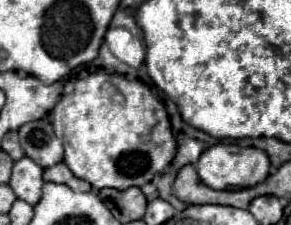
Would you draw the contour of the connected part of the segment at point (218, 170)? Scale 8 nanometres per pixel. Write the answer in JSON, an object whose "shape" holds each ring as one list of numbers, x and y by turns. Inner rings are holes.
{"shape":[[212,145,206,149,198,163,196,171,202,179,212,189,244,189,244,187,254,187,262,183,270,174,270,160,268,155,256,147,238,147,238,145]]}

